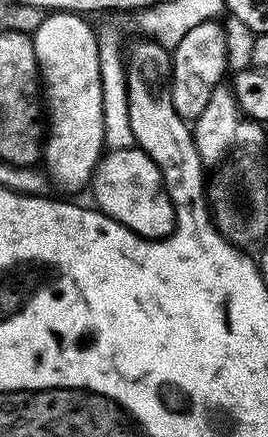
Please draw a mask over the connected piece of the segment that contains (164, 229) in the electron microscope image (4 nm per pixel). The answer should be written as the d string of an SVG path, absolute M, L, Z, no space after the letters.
M138 147L105 152L92 175L90 190L96 196L95 208L124 225L138 237L159 239L168 236L176 226L176 212L165 174Z

